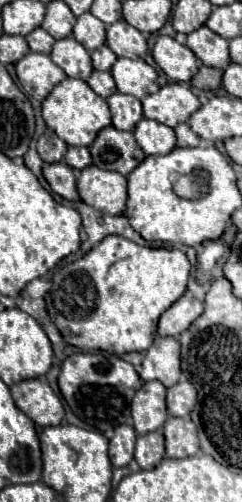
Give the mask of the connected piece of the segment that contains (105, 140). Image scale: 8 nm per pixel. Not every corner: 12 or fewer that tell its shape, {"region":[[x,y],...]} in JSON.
{"region":[[112,125],[90,145],[96,167],[128,175],[146,157]]}

